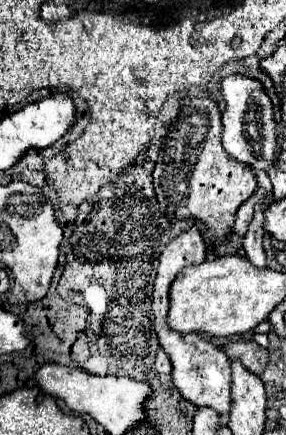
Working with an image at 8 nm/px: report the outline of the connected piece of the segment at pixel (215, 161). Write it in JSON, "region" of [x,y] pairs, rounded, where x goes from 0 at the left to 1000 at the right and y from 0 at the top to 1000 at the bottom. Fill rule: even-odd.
{"region":[[[738,225],[654,234],[556,345],[535,391],[549,460],[584,501],[682,501],[710,520],[724,561],[780,556],[808,533],[829,478],[892,441],[899,418],[871,377],[850,377],[773,340],[773,253]]]}

